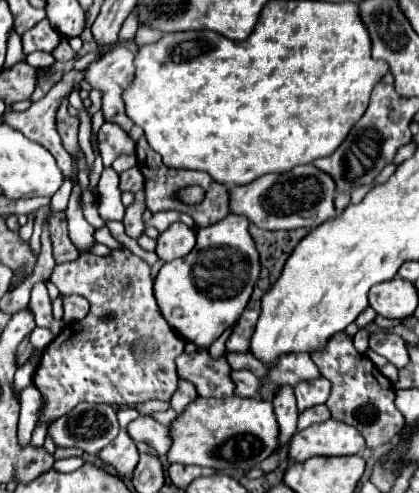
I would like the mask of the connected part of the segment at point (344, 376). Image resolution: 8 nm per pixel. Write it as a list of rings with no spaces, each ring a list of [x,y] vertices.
[[[347,333],[337,335],[337,339],[333,339],[325,351],[317,351],[317,355],[311,355],[311,359],[319,367],[321,375],[331,381],[331,395],[325,403],[331,411],[331,417],[355,427],[363,435],[369,449],[389,443],[401,431],[401,413],[393,403],[395,393],[391,381],[381,375],[371,359],[353,347],[353,339]]]

